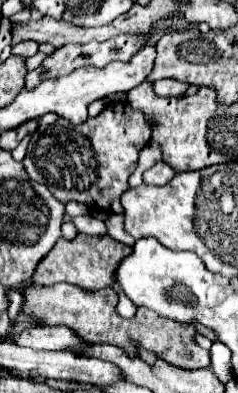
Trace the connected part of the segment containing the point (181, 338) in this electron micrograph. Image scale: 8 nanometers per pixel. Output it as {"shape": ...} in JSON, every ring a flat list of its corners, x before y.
{"shape":[[73,284,29,286,25,290,25,304,21,310,49,326,63,324,71,330,77,330,77,334,87,342,113,344,113,346,125,348,125,352,129,352,131,358,137,358,139,348,145,348,145,350,155,352,167,364,173,364,173,366,179,366,185,370,199,370,199,368,211,366,209,350,203,350,195,342,195,334,197,334,195,324,181,324,181,322,165,320,149,308,137,308,135,318,125,320,115,312,117,300,119,300,119,294,113,288,101,288,97,292,87,292]]}

